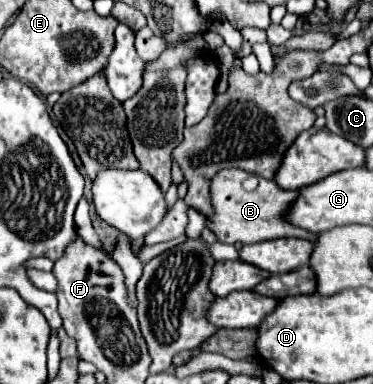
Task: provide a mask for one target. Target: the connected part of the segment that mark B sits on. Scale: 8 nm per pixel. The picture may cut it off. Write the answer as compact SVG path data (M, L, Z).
M240 168L220 170L210 184L210 198L214 206L214 214L206 220L206 226L216 234L218 242L224 244L256 244L262 240L274 240L284 236L298 236L306 240L314 240L316 234L306 230L298 230L290 222L284 220L290 202L296 200L296 192L282 190L274 180L260 178Z

